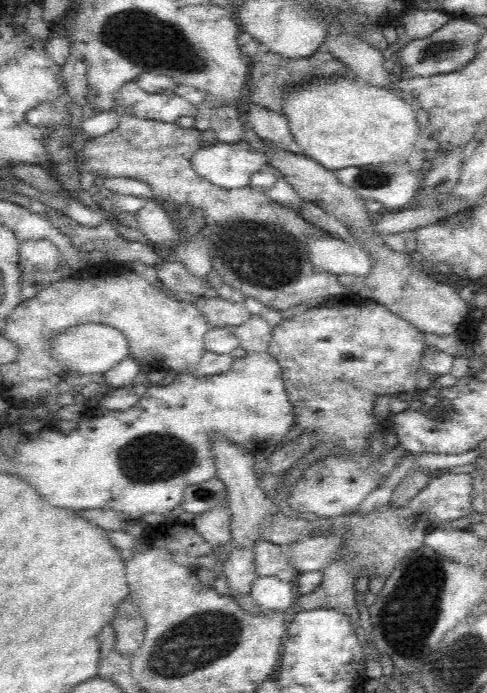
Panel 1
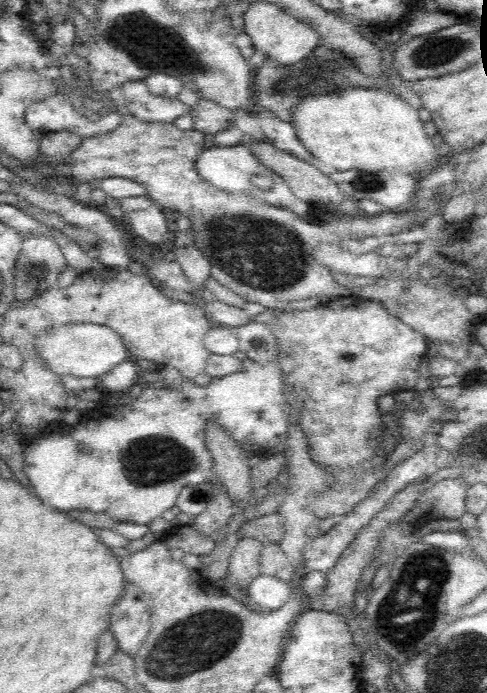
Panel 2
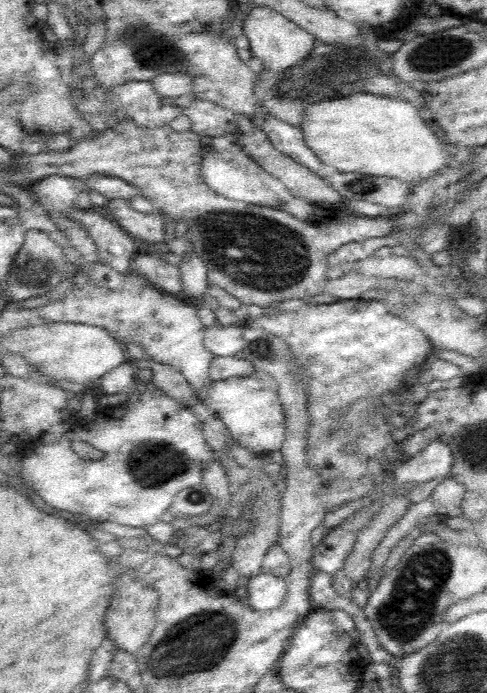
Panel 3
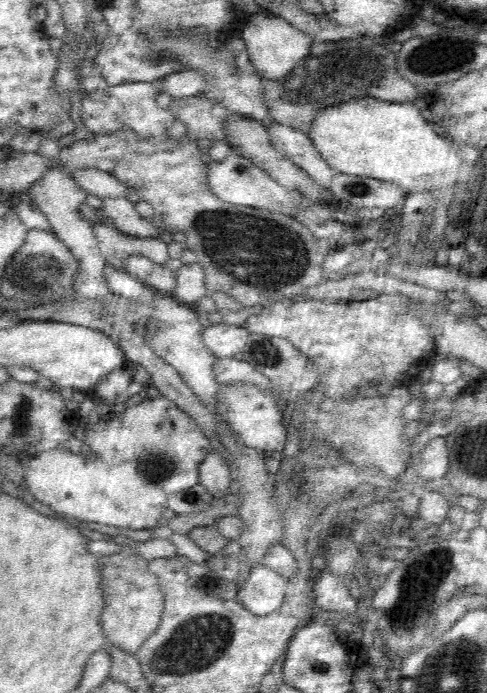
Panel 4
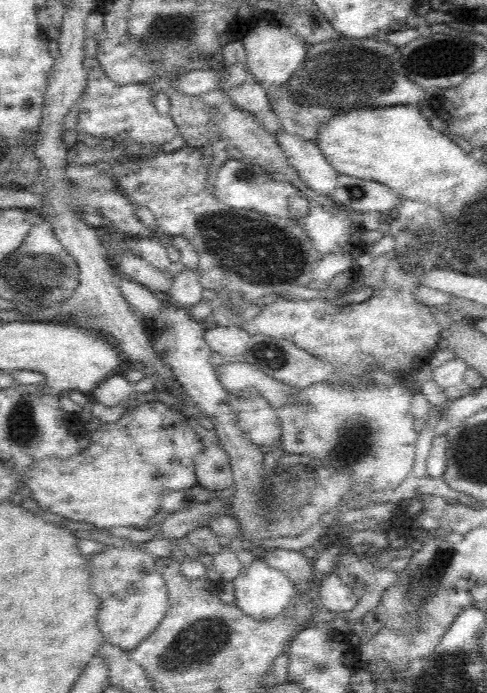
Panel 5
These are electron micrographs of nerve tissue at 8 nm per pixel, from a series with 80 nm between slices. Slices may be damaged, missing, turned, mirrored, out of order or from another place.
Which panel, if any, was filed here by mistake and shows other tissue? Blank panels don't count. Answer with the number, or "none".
none

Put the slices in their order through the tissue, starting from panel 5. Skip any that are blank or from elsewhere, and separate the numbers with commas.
5, 4, 3, 2, 1

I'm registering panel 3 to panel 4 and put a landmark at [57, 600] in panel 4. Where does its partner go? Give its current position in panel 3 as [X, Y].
[57, 600]

